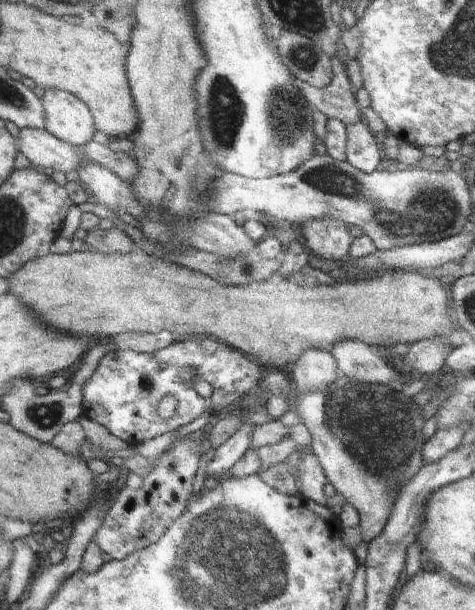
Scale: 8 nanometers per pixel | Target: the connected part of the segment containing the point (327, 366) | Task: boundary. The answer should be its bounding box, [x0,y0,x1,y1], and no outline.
[292,349,338,393]

